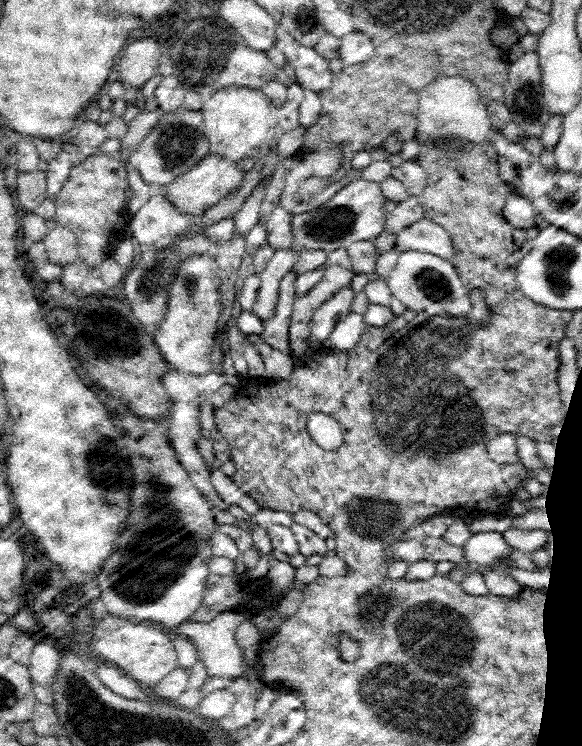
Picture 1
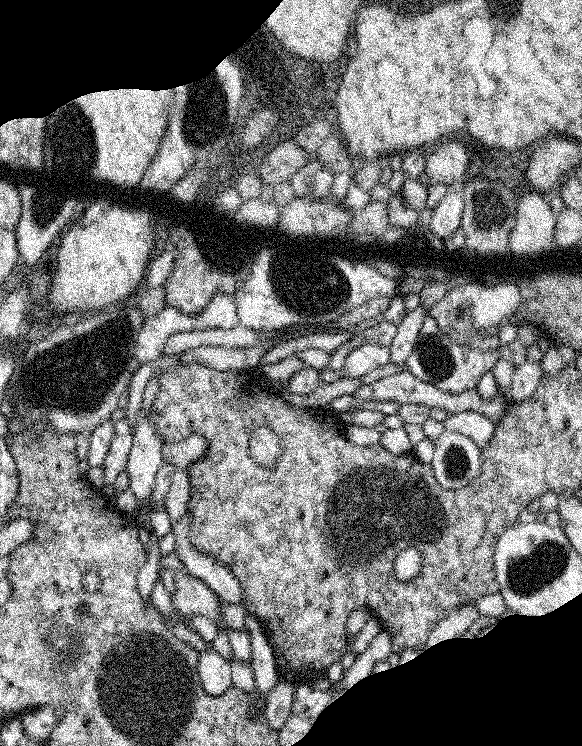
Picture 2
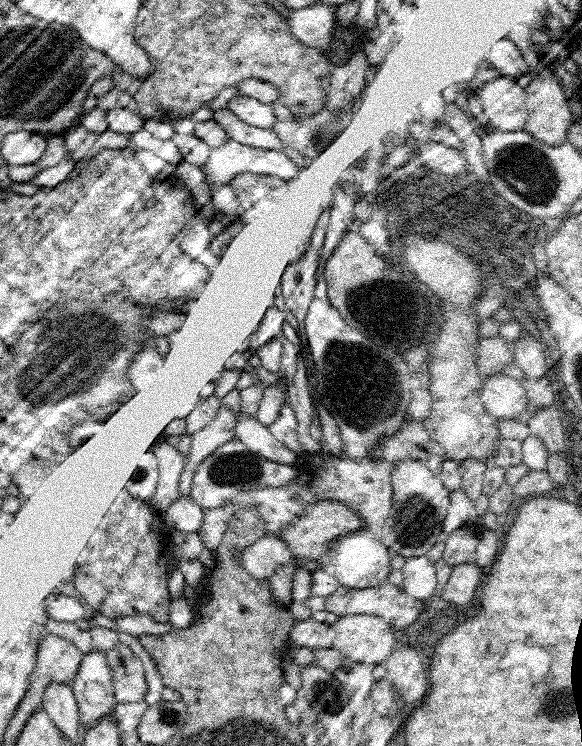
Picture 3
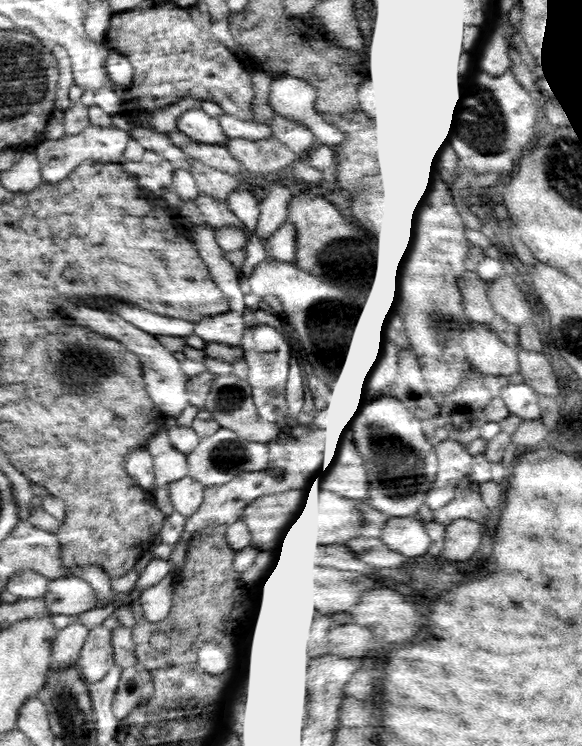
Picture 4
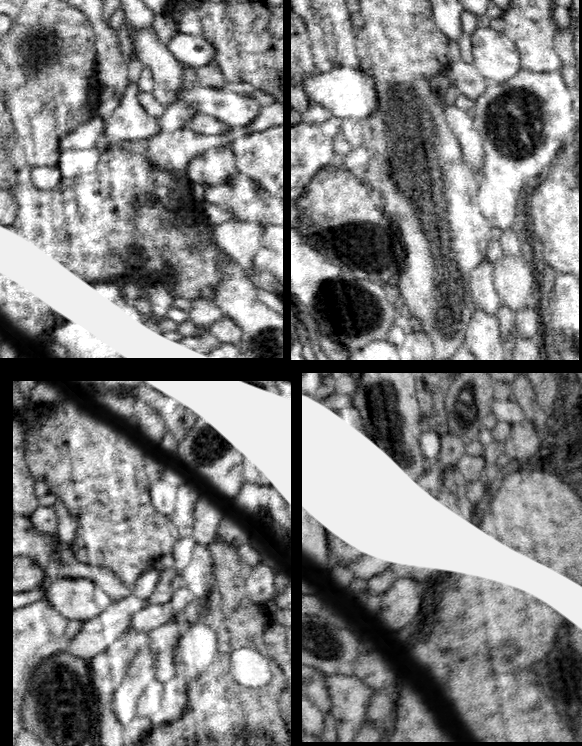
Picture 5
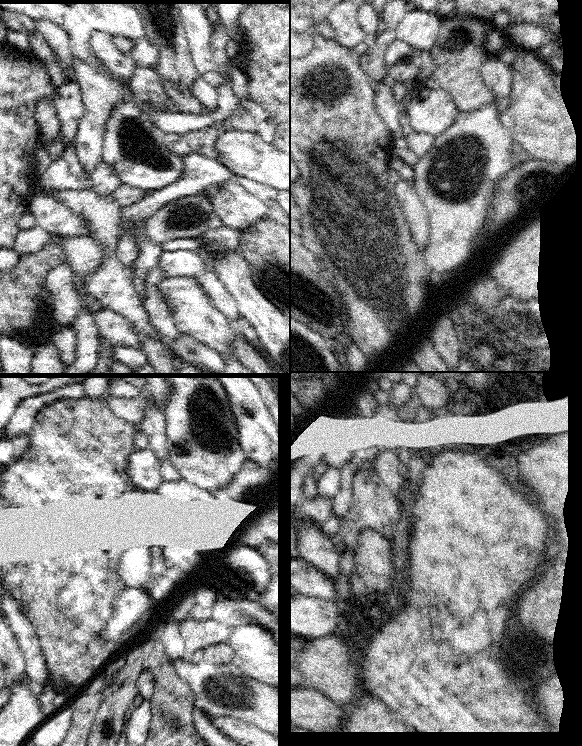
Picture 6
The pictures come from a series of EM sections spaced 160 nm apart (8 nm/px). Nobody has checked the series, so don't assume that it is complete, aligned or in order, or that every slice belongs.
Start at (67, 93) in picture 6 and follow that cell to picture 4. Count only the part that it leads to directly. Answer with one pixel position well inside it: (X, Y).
(59, 159)

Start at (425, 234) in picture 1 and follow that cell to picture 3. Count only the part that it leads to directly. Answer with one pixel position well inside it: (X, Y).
(171, 463)

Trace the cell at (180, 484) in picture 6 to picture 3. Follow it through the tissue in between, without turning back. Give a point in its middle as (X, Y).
(233, 467)

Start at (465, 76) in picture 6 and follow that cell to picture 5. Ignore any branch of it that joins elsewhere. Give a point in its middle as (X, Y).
(528, 22)

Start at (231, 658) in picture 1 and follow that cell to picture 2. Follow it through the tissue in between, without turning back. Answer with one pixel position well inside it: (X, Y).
(1, 494)

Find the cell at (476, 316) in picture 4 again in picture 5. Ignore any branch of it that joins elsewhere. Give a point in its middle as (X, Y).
(482, 278)

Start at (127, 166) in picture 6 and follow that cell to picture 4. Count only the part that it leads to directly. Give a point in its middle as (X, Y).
(199, 126)

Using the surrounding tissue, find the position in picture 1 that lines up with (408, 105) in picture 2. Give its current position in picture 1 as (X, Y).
(66, 81)

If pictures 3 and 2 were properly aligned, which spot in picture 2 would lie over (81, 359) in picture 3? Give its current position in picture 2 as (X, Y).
(390, 493)

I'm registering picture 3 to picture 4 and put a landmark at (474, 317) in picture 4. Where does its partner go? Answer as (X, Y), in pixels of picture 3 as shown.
(497, 357)

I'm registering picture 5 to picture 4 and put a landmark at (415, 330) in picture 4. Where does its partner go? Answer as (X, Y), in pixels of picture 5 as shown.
(426, 333)

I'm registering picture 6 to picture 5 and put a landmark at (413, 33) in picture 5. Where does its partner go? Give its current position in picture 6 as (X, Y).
(346, 111)

